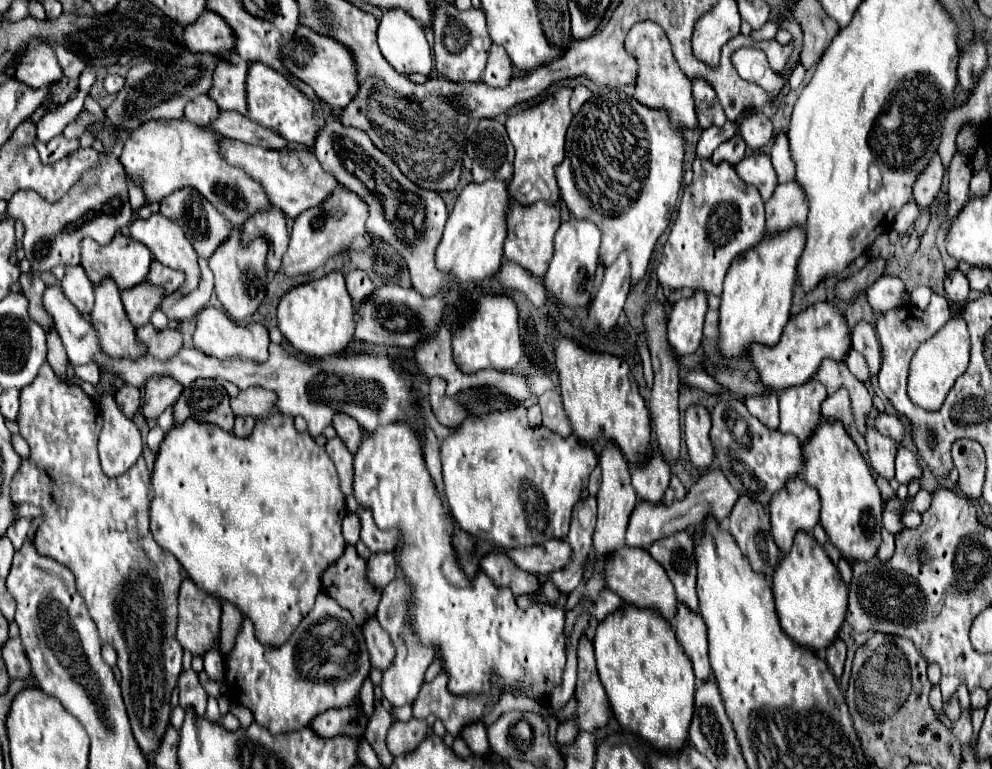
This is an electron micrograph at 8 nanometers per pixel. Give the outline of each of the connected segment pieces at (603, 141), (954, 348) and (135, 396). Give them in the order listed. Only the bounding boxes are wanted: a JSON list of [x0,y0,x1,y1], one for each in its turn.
[[555,92,685,286],[909,314,971,410],[115,384,141,418]]

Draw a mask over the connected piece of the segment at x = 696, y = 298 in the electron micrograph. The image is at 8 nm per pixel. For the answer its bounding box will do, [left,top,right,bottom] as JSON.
[667,290,707,356]

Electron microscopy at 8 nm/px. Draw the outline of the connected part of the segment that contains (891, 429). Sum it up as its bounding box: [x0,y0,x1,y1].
[875,408,905,442]

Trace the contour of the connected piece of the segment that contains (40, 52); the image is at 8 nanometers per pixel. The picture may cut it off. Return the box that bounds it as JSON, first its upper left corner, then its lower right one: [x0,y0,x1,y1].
[15,42,63,88]

